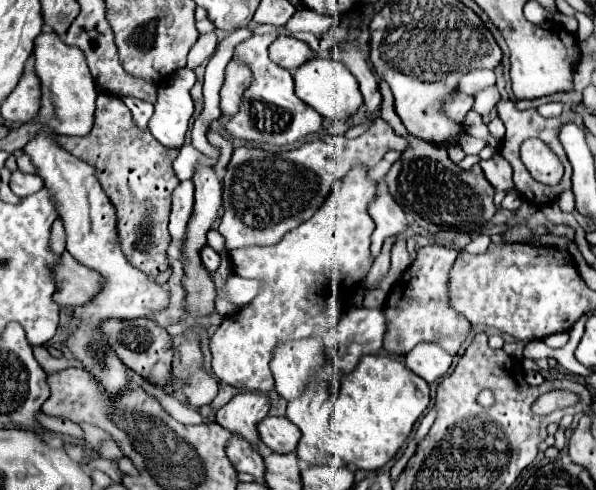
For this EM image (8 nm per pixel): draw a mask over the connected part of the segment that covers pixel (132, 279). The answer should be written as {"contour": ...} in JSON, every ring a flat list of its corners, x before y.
{"contour":[[44,126,22,150,24,154,30,156,32,164,36,166,36,174,44,180,44,188,50,190,54,198,58,196,58,216,66,232,66,250,80,264,104,276,100,292,90,300,90,304,82,306,80,324,66,338,66,346,74,354,74,358,82,362,86,372,98,378,104,390,110,390,110,394,122,394,124,386,130,384,130,368,126,368,126,364,122,364,122,360,114,354,114,350,106,346,106,338,100,330,100,324,104,320,152,318,158,310,164,310,168,306,170,290,158,284,142,270,138,270,136,266,130,266,130,262,120,250,114,204,102,190,96,178,96,170,88,162,70,156,70,152,58,146,56,136,58,134,54,134,54,130]]}

